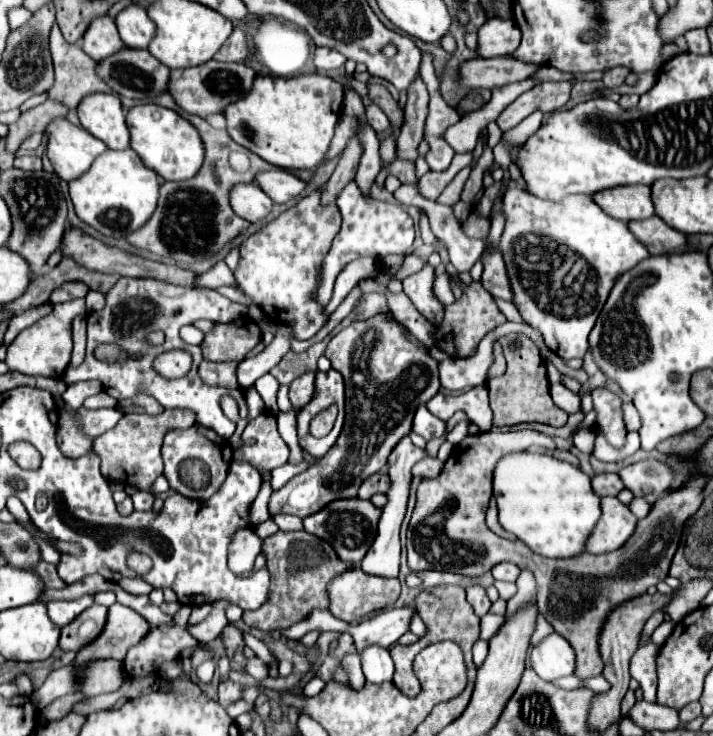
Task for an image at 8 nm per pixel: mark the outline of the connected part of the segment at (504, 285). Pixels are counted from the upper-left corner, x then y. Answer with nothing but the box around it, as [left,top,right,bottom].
[482,248,512,302]

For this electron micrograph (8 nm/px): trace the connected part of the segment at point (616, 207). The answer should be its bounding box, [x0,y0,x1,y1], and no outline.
[592,186,654,220]

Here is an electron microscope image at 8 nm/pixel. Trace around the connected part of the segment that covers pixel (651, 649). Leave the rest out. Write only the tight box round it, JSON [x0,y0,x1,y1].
[630,638,660,702]

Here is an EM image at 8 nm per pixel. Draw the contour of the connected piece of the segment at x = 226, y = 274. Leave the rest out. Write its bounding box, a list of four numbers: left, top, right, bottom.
[196,260,236,288]

